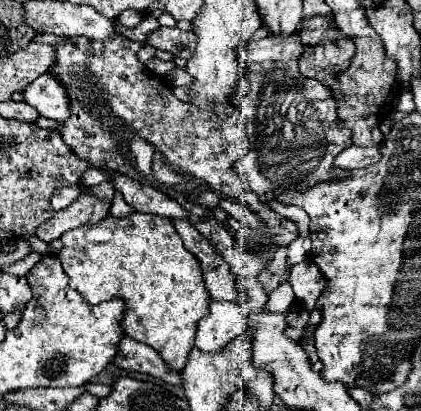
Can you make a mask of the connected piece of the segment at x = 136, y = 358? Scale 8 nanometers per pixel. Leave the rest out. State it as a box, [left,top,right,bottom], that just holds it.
[113,337,181,385]

